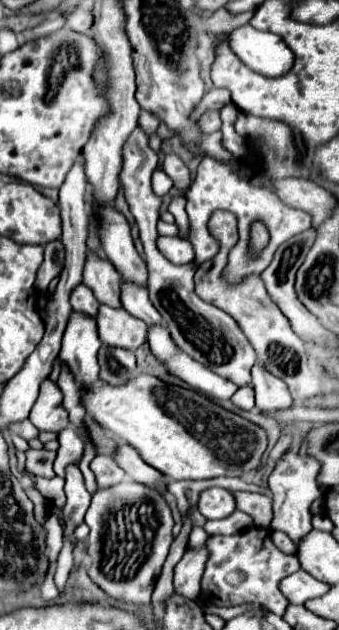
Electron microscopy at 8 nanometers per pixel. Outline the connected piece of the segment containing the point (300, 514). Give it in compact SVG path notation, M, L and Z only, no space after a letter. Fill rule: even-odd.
M286 452L278 466L274 468L274 472L270 474L268 480L268 488L272 492L272 500L274 500L274 518L270 528L272 530L282 530L284 534L290 536L290 540L300 546L300 538L304 538L304 534L308 534L312 530L312 516L310 516L310 506L314 500L318 500L322 496L320 486L316 484L316 474L320 470L320 464L314 458L306 458L294 452Z

